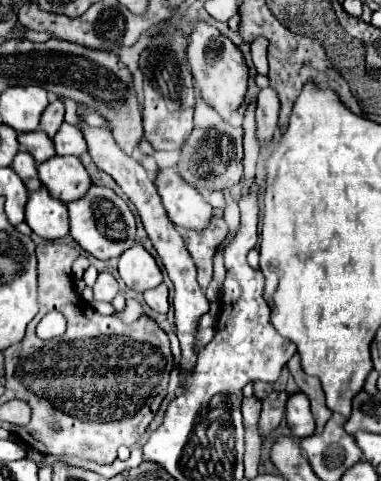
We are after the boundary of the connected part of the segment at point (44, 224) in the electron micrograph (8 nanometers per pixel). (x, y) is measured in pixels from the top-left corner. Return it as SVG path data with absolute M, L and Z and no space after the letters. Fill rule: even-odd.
M47 189L33 191L25 205L25 223L43 239L61 239L69 233L67 205L51 199Z

